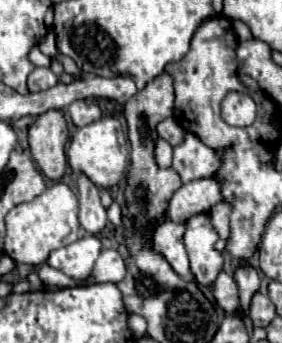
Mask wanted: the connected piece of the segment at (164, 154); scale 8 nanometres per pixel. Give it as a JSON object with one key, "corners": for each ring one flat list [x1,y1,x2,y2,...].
{"corners":[[158,140,154,148,154,158,160,168,170,168,172,166,172,146,166,140]]}

